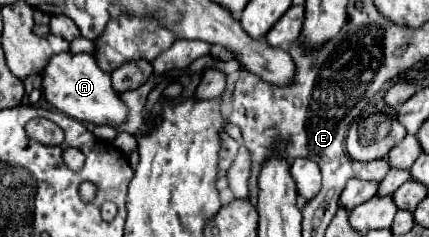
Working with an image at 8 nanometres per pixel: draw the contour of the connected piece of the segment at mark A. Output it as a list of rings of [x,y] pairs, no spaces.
[[[86,53],[54,55],[42,73],[42,93],[48,99],[48,103],[52,103],[58,111],[78,121],[88,121],[94,125],[106,125],[114,129],[128,121],[130,109],[126,107],[126,103],[122,103],[122,97],[114,91],[110,75],[104,73],[98,67],[96,59]]]

